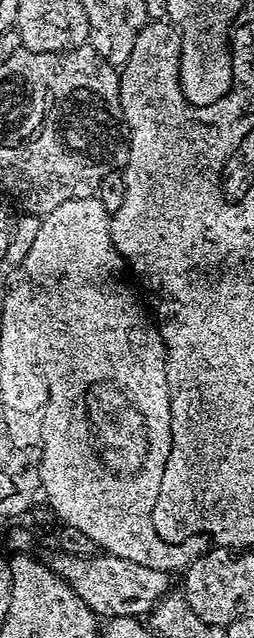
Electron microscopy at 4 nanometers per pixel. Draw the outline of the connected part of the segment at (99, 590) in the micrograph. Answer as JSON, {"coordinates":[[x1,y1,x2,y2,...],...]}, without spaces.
{"coordinates":[[56,553,56,556,50,559,50,566,100,617,147,616,170,591,169,572,162,569,150,569,150,565,138,565,138,561,126,561,122,557,114,557,107,553,94,554,90,557]]}

